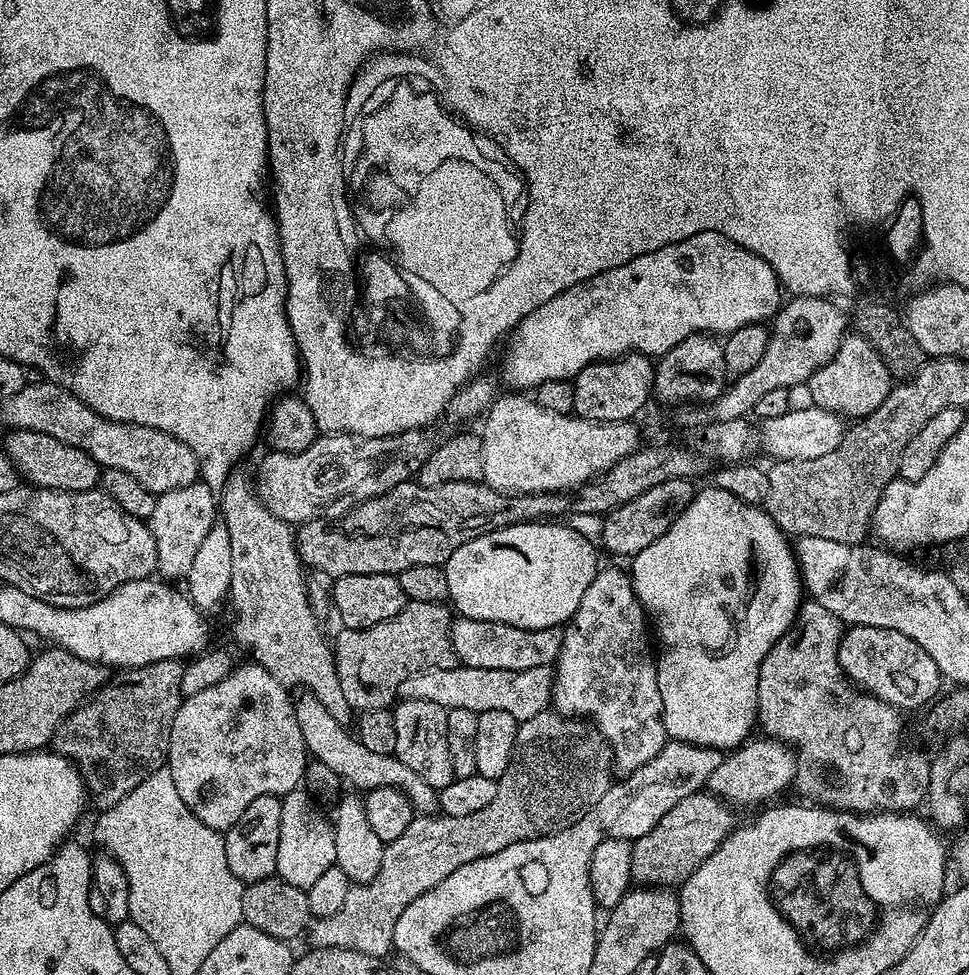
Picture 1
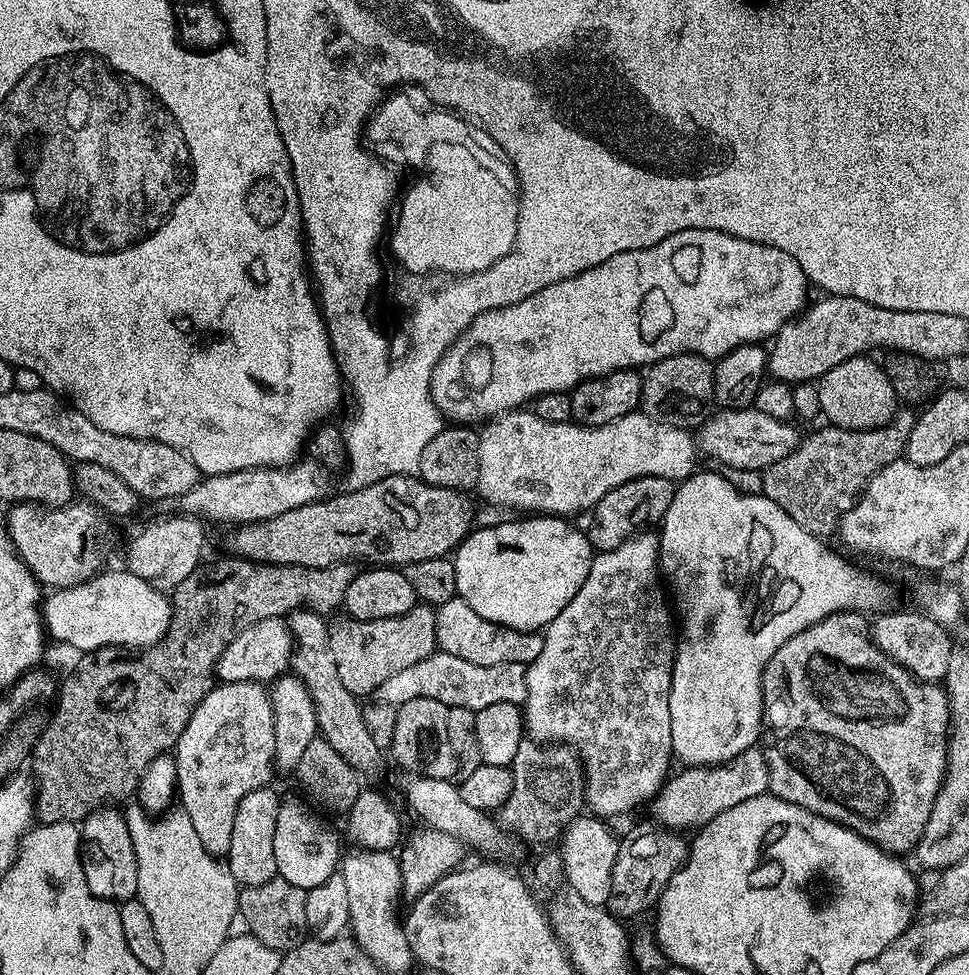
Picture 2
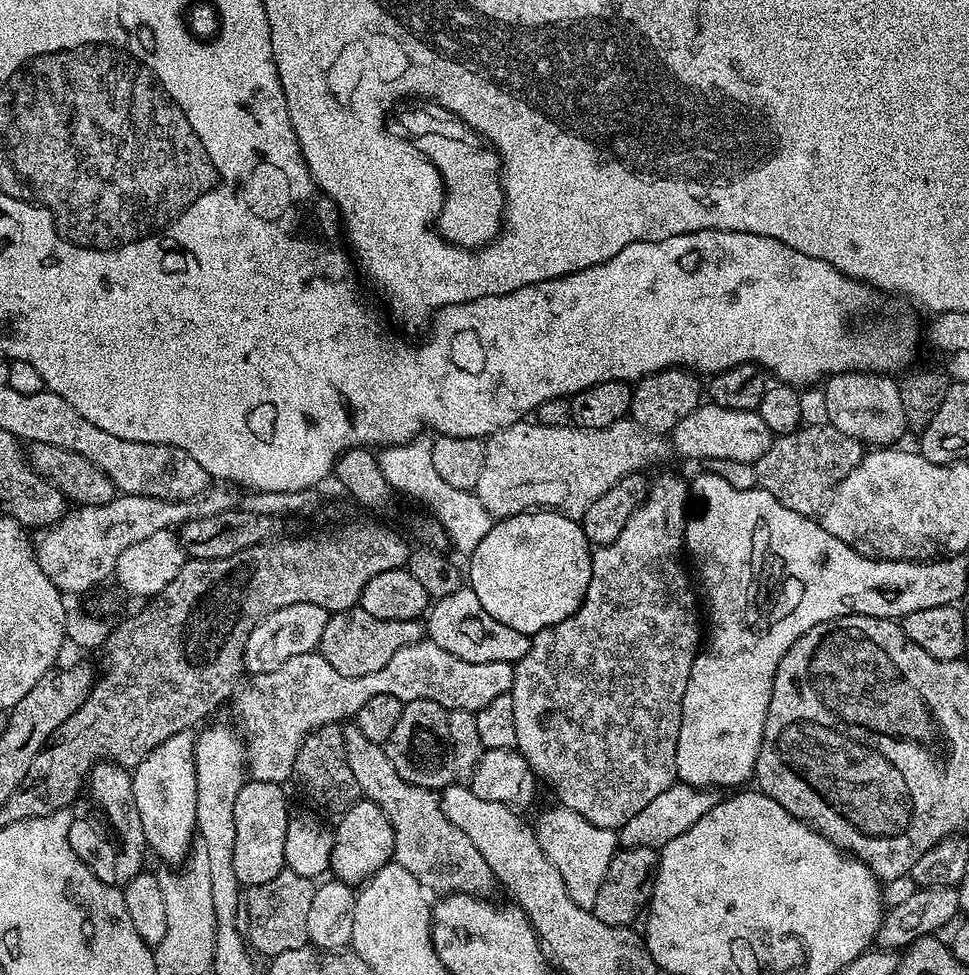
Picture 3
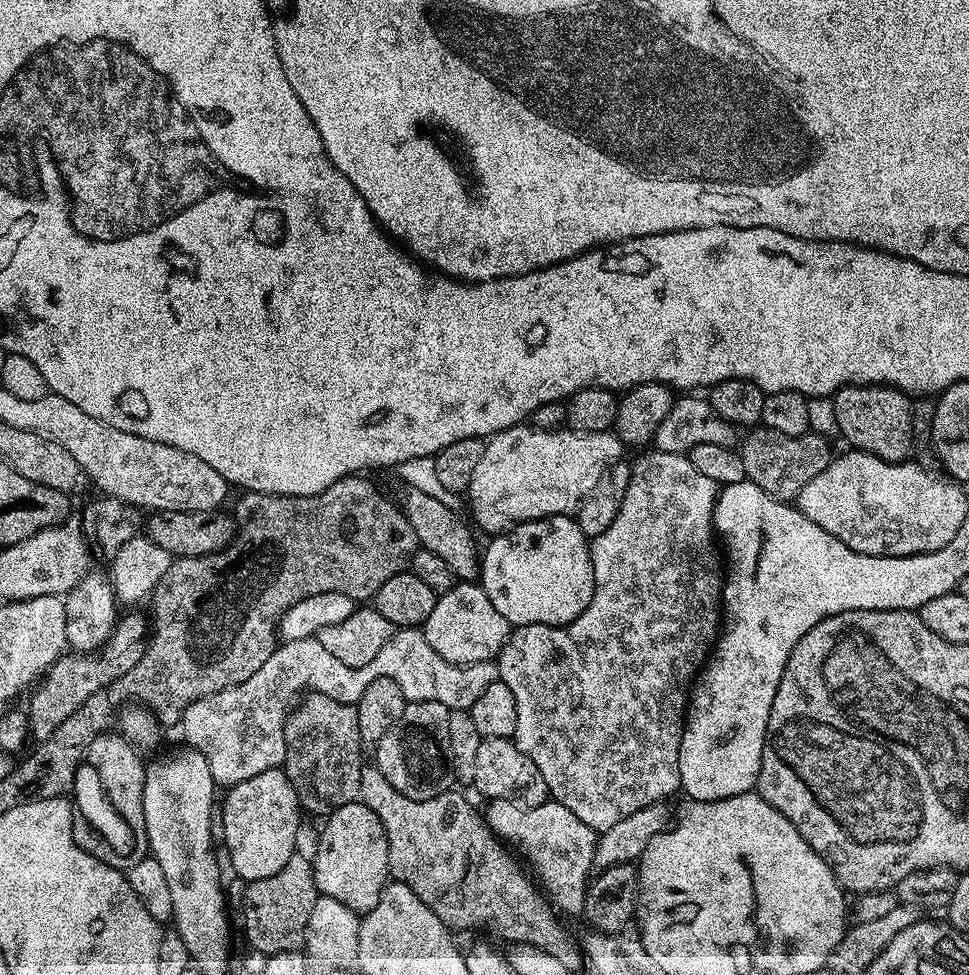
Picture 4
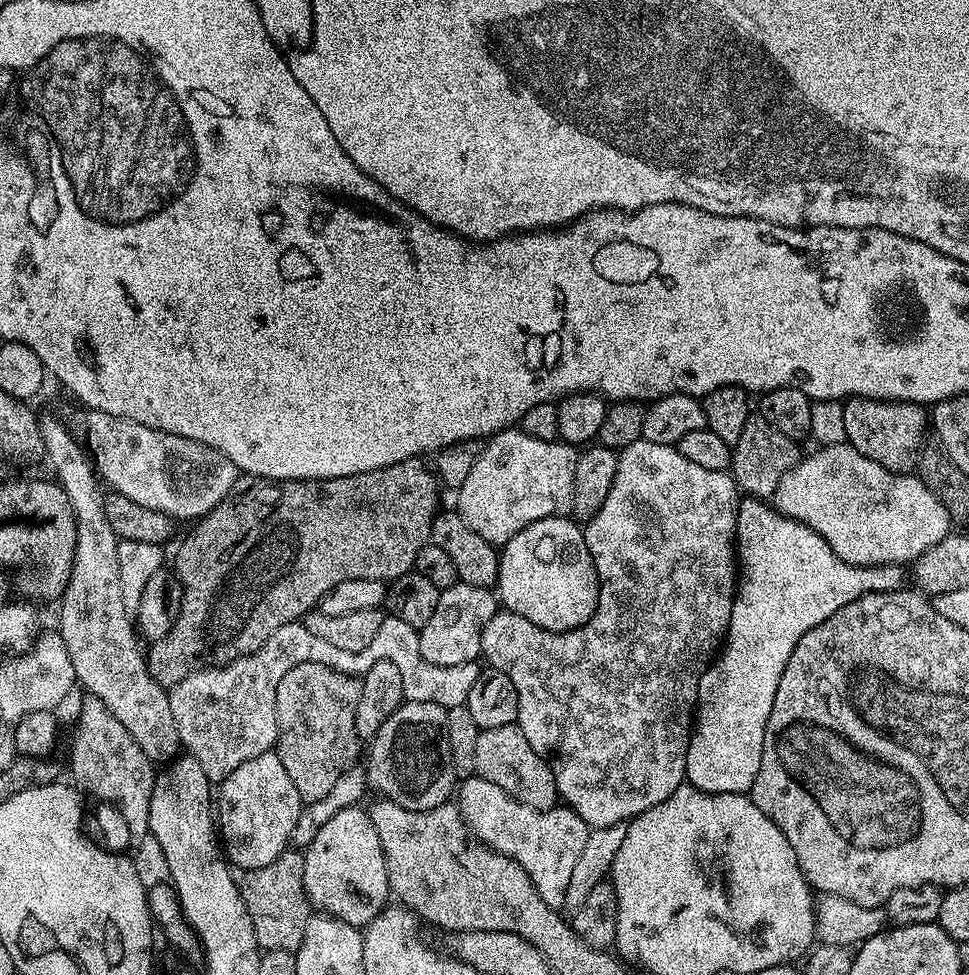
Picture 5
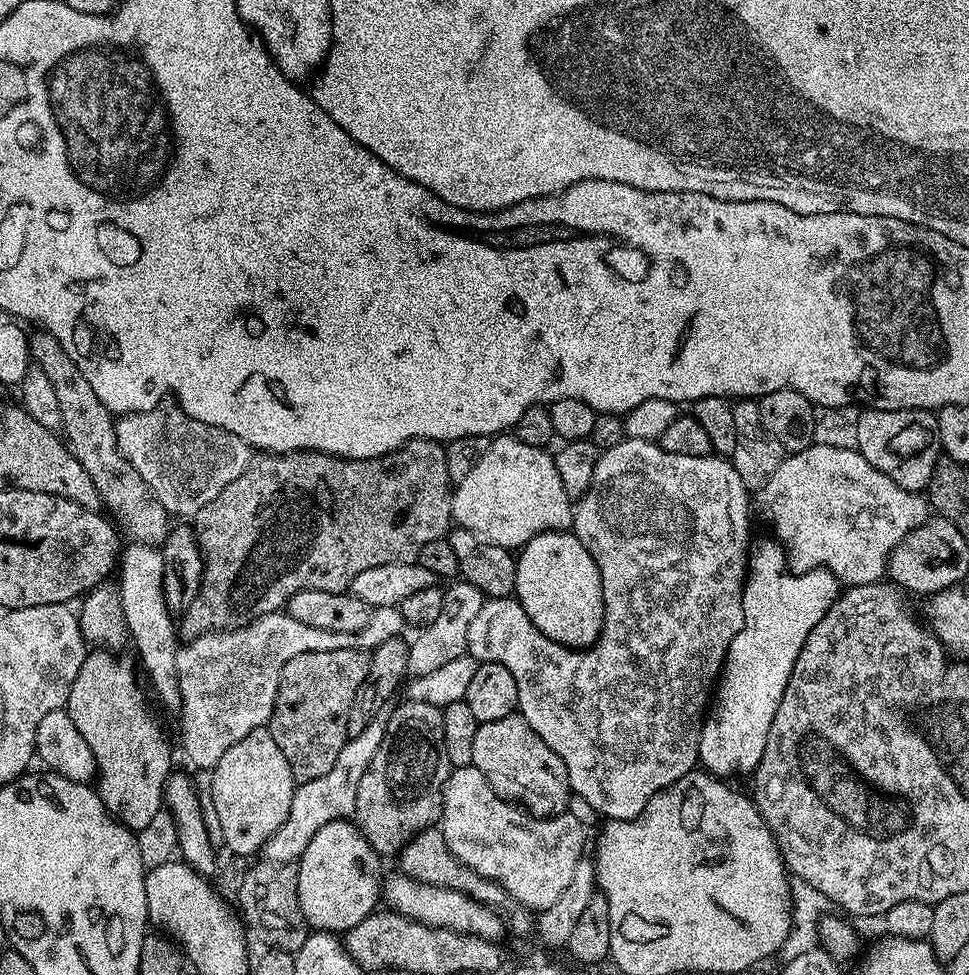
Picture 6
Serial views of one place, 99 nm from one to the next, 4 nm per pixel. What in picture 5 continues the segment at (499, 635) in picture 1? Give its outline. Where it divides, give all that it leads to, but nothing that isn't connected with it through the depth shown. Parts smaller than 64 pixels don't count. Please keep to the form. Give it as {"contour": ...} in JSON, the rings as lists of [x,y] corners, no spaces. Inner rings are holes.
{"contour":[[[457,582],[454,586],[443,589],[430,622],[419,629],[422,658],[434,666],[458,666],[462,662],[479,661],[482,656],[484,627],[497,611],[498,596],[491,588]]]}

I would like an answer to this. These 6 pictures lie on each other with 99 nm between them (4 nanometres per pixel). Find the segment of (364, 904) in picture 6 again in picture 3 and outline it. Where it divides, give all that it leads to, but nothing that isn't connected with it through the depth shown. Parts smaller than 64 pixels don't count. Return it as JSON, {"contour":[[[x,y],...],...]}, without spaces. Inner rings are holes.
{"contour":[[[363,798],[357,800],[355,804],[351,804],[337,820],[340,821],[334,824],[332,834],[330,872],[343,884],[359,886],[393,859],[394,830],[390,826],[390,818],[386,818],[386,814],[382,814],[380,807]]]}

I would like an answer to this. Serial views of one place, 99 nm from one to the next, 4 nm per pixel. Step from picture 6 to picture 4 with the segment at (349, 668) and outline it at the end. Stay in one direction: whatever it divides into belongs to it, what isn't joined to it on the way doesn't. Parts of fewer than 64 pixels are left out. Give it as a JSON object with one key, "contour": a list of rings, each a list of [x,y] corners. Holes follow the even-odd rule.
{"contour":[[[305,695],[288,713],[288,720],[284,723],[284,741],[286,742],[286,758],[282,770],[290,778],[300,799],[301,809],[305,813],[317,812],[320,818],[324,818],[328,813],[342,806],[357,803],[360,794],[362,741],[358,734],[358,714],[353,705],[343,704],[329,696]]]}

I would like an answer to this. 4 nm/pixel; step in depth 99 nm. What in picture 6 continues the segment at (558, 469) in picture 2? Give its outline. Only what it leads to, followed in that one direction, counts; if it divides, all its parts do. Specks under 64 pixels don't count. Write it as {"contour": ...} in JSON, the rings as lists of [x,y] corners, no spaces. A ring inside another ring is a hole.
{"contour":[[[500,434],[493,439],[490,450],[482,454],[478,466],[466,474],[455,485],[452,493],[452,518],[459,527],[474,533],[477,541],[502,546],[509,550],[519,550],[530,538],[543,532],[562,532],[571,529],[573,501],[568,499],[558,478],[558,466],[551,451],[538,446],[526,446],[526,442],[512,434]]]}

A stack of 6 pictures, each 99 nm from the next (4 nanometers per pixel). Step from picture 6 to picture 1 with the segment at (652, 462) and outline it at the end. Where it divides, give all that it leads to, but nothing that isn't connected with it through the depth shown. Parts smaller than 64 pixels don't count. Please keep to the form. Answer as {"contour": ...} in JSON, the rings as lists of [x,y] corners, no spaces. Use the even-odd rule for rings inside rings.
{"contour":[[[616,568],[597,571],[563,634],[554,665],[551,707],[564,716],[591,722],[612,749],[617,773],[646,766],[669,735],[662,718],[654,651],[648,645],[650,628],[632,589],[631,575]]]}

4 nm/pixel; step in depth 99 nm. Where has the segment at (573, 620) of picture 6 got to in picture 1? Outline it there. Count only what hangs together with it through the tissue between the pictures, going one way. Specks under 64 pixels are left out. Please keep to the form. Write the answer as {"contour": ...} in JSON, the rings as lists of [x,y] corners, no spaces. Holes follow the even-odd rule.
{"contour":[[[564,522],[515,524],[487,532],[466,542],[466,546],[458,546],[442,565],[448,583],[448,600],[462,616],[519,628],[560,628],[571,621],[578,610],[578,602],[582,602],[582,594],[586,594],[586,586],[596,577],[597,545],[593,544],[582,533],[567,528]]]}

